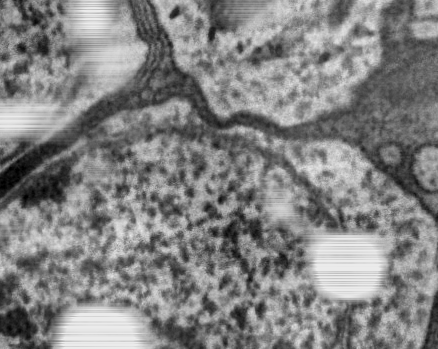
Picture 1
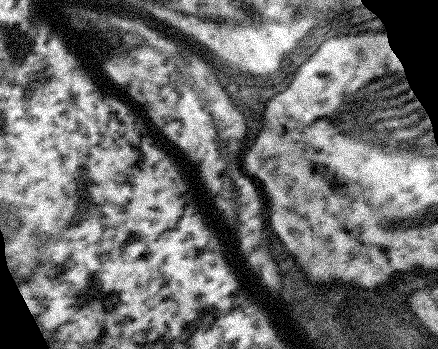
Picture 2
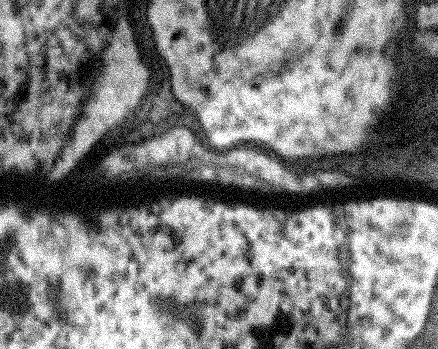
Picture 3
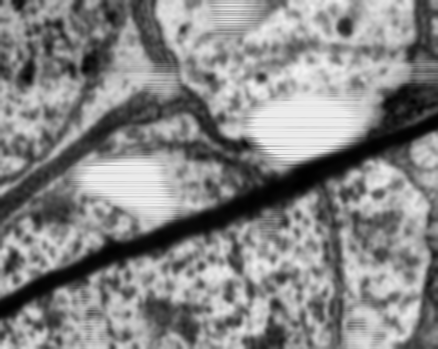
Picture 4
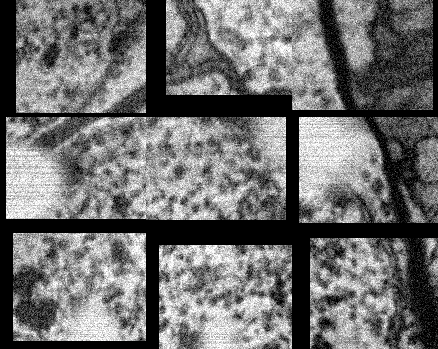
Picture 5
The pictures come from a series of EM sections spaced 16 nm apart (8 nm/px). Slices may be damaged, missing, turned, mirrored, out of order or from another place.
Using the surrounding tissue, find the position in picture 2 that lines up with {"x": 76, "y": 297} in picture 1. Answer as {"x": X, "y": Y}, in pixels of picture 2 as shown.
{"x": 71, "y": 86}

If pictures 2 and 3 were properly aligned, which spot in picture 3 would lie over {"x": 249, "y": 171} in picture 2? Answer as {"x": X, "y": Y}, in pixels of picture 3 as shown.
{"x": 227, "y": 145}

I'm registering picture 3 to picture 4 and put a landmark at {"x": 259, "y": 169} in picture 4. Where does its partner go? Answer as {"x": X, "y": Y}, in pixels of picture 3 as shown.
{"x": 246, "y": 167}

